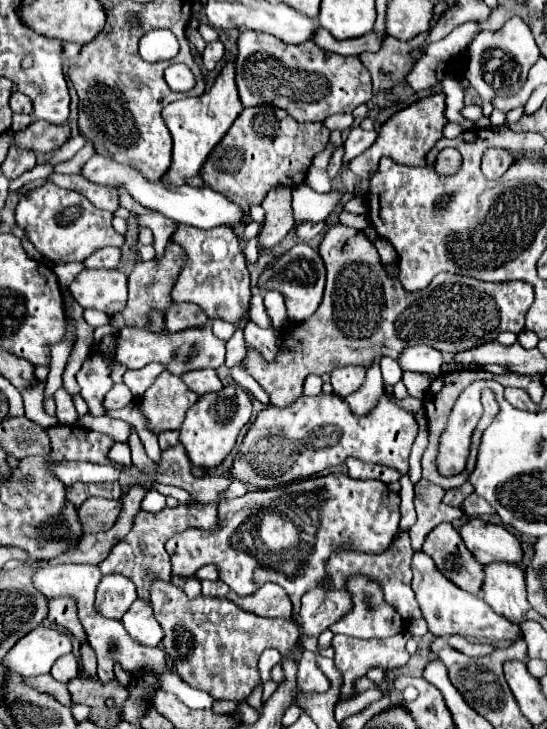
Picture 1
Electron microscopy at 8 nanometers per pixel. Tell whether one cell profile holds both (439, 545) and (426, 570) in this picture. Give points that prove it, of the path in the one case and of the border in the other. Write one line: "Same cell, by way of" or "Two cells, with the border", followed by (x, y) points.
Two cells, with the border (422, 550), (426, 551), (426, 554), (434, 560), (436, 568), (448, 580), (451, 580), (456, 586), (470, 594), (480, 594)

